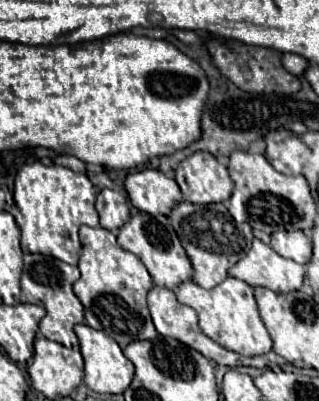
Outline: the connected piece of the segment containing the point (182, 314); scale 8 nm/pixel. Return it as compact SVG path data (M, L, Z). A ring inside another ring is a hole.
M154 286L150 292L148 292L148 308L150 308L150 314L152 314L152 320L154 320L154 326L156 330L162 334L162 336L172 336L176 340L180 340L182 344L188 344L190 348L198 350L200 354L204 354L206 358L214 360L216 364L226 364L230 368L234 366L254 366L254 368L266 368L266 366L272 366L272 362L266 358L266 356L252 356L252 358L246 358L246 356L240 356L236 352L230 352L226 348L222 348L220 344L212 342L208 336L202 334L202 330L198 328L198 316L192 308L180 304L174 296L172 290L168 288L160 288L160 286Z

